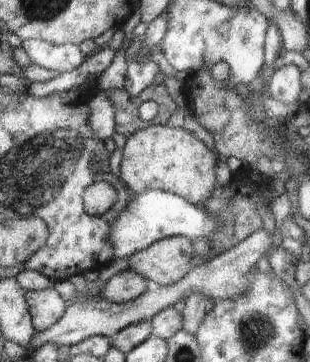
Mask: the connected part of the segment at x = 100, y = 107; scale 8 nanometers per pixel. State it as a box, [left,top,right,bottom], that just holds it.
[88,91,116,143]

